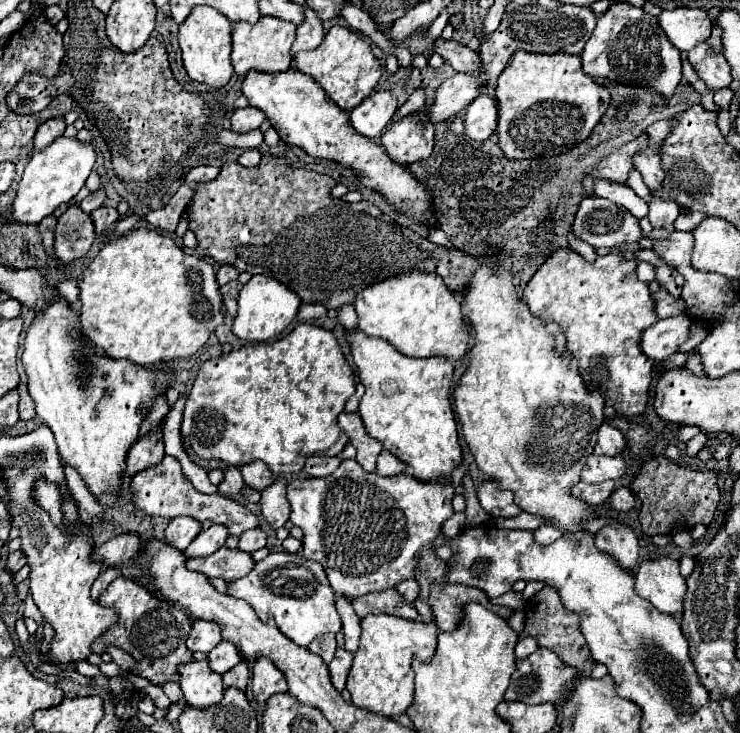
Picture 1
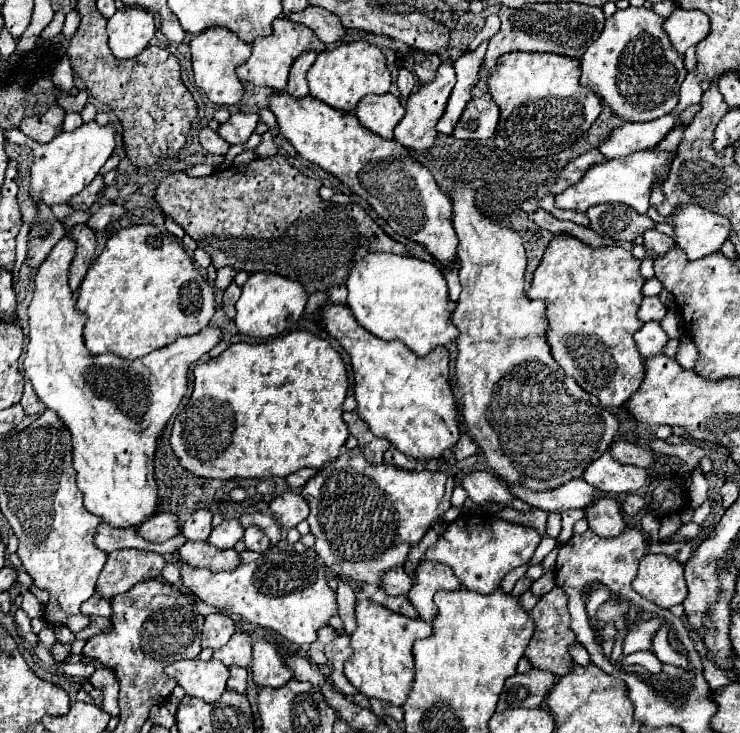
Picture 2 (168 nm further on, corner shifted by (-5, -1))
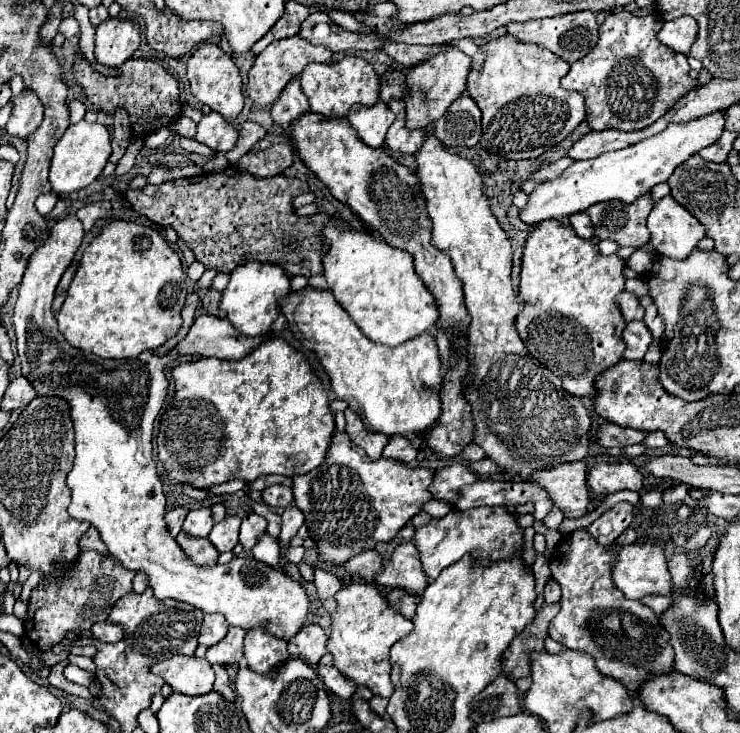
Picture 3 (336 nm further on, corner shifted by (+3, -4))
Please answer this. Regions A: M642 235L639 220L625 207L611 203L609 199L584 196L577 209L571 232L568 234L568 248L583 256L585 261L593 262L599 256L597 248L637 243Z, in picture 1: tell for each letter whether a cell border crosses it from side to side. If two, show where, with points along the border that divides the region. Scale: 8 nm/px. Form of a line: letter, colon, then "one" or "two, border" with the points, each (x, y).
A: two, border (571, 232), (575, 237), (585, 240), (592, 247), (596, 248)

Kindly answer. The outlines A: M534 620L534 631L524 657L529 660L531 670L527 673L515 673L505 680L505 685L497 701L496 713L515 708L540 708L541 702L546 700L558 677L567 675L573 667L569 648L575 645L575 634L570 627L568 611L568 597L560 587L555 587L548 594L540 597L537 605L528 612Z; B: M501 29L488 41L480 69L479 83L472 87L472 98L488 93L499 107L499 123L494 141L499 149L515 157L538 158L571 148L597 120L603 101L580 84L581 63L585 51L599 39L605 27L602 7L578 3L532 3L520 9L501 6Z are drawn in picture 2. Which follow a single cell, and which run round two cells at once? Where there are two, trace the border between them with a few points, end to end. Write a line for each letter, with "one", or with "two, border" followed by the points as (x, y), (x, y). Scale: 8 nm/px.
A: two, border (532, 668), (549, 671), (556, 678)
B: two, border (579, 59), (551, 52), (508, 51), (497, 59), (495, 70), (486, 78), (488, 92)

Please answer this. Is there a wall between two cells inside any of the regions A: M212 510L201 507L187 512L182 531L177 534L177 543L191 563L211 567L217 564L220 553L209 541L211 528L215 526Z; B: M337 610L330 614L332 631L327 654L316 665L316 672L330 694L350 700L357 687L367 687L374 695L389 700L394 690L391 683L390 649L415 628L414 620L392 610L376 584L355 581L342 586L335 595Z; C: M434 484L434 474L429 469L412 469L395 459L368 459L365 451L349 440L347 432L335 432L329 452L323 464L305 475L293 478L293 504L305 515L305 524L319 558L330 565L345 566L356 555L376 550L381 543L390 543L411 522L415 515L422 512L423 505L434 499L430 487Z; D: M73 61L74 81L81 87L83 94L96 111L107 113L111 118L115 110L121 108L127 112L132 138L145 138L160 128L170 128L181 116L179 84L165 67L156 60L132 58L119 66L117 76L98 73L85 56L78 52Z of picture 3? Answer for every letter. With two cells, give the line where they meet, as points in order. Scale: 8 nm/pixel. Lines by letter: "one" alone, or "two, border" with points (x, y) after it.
A: two, border (182, 529), (192, 537), (207, 538)
B: two, border (327, 652), (331, 655), (332, 664), (357, 686)
C: one
D: one

